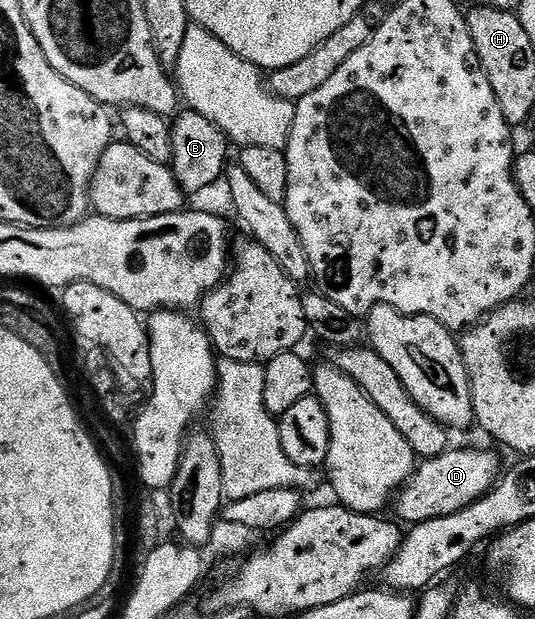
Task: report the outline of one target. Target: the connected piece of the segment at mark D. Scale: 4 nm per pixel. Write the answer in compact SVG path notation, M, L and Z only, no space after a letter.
M454 448L442 452L440 456L426 457L399 489L393 500L393 509L396 512L394 515L404 525L414 526L433 518L457 514L495 487L495 481L501 475L497 453L486 452L483 448Z

